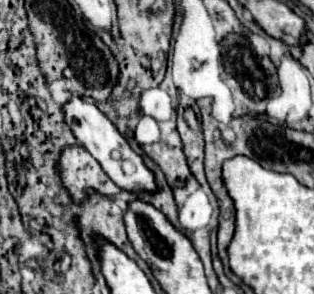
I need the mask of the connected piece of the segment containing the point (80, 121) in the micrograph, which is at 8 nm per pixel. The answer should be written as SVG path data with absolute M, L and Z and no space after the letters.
M74 95L66 105L64 105L64 115L66 115L66 123L70 125L78 145L82 145L106 171L106 175L124 191L144 191L154 195L158 191L158 185L154 181L154 173L146 167L142 155L138 155L126 141L126 137L122 137L118 133L118 129L112 125L112 121L94 105L94 103L86 103L82 101L82 97Z

